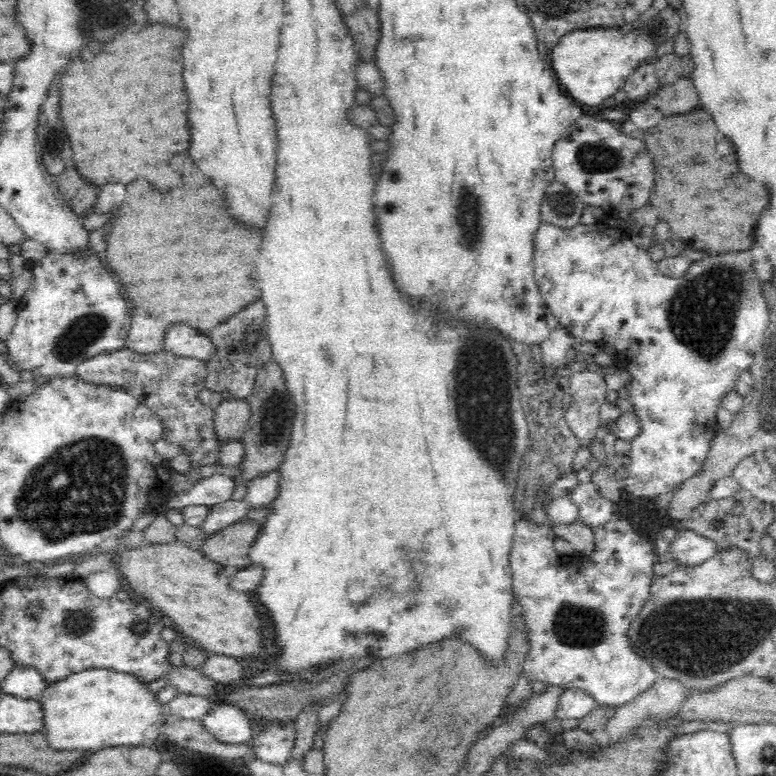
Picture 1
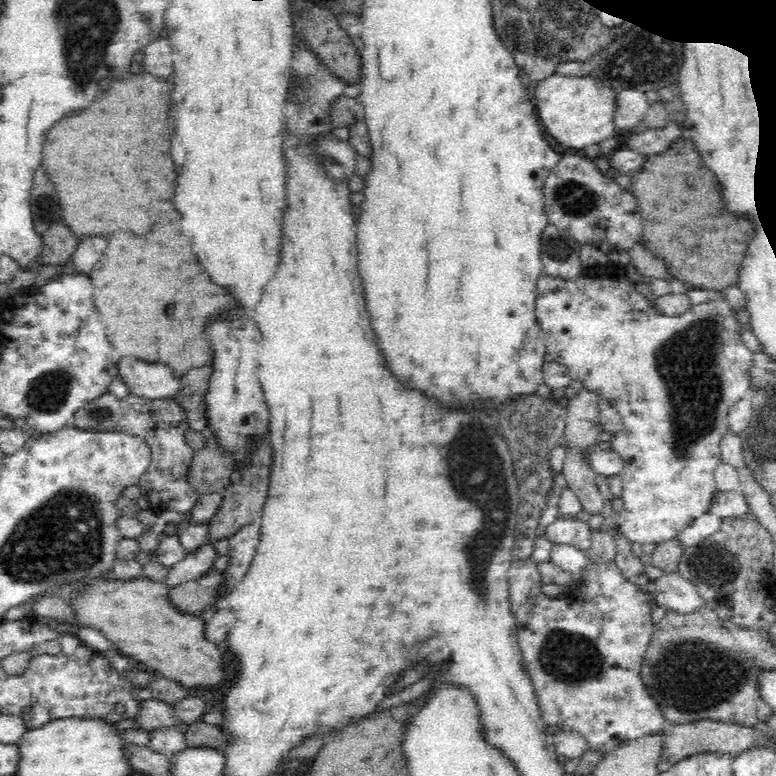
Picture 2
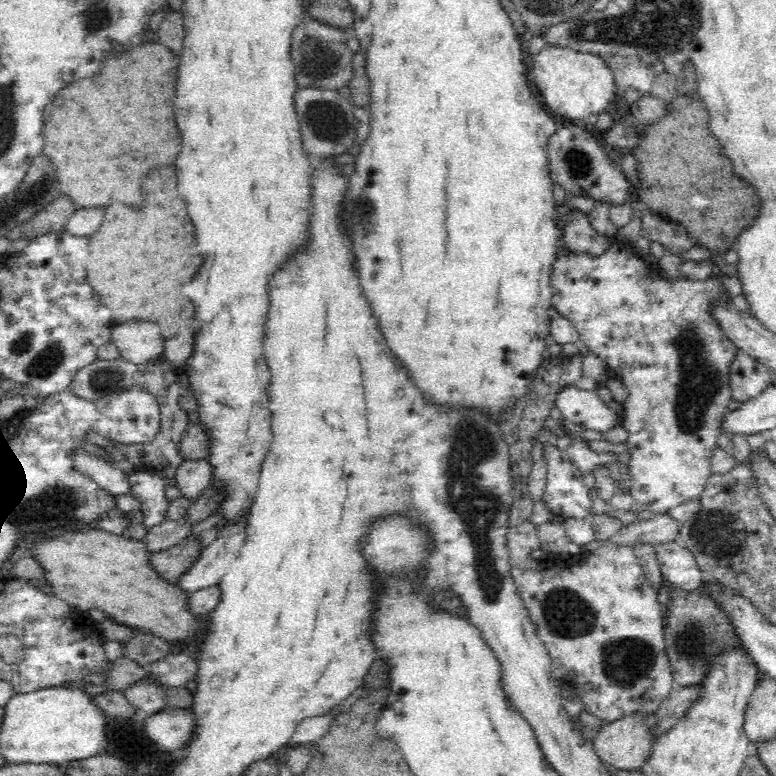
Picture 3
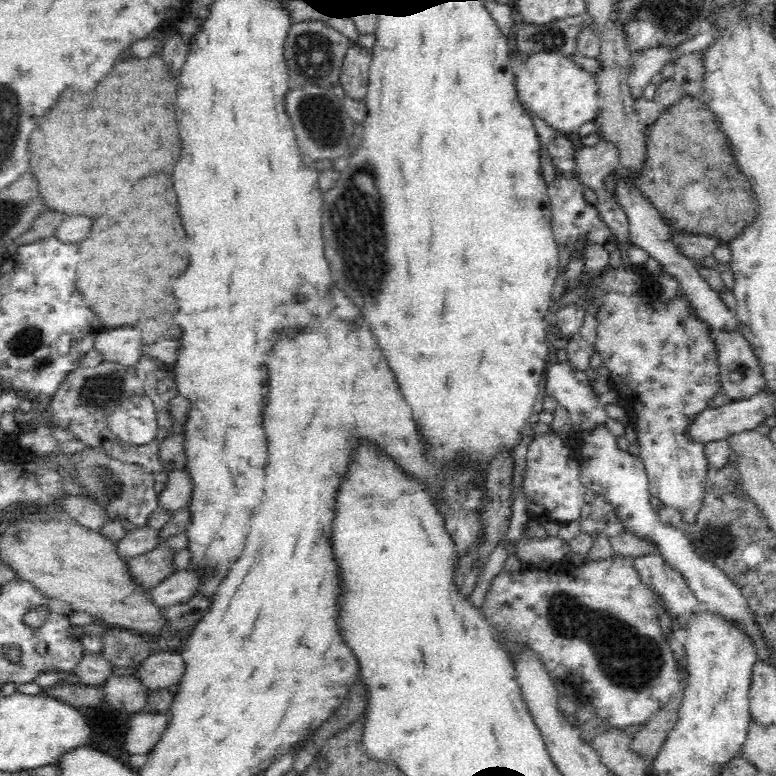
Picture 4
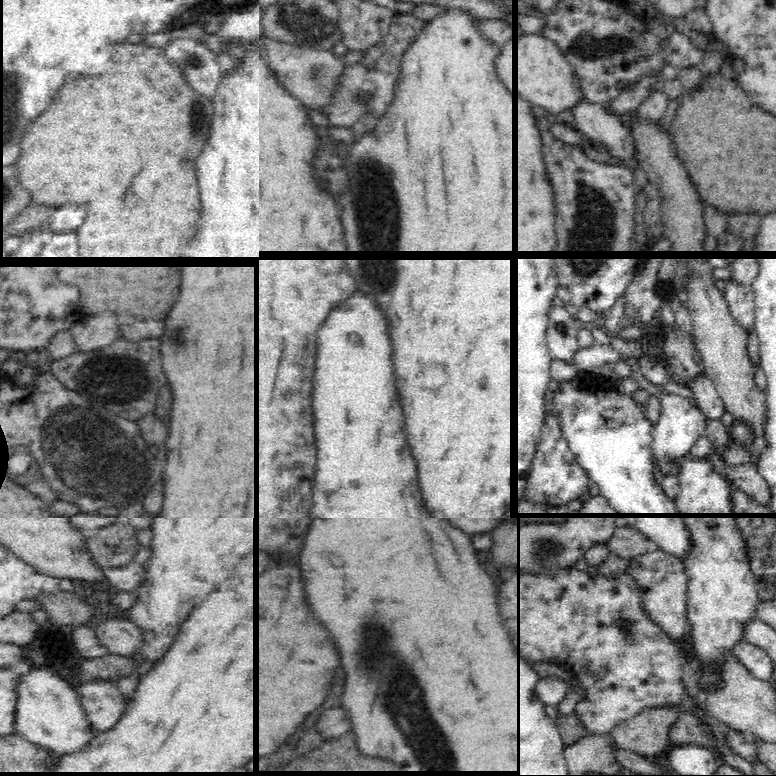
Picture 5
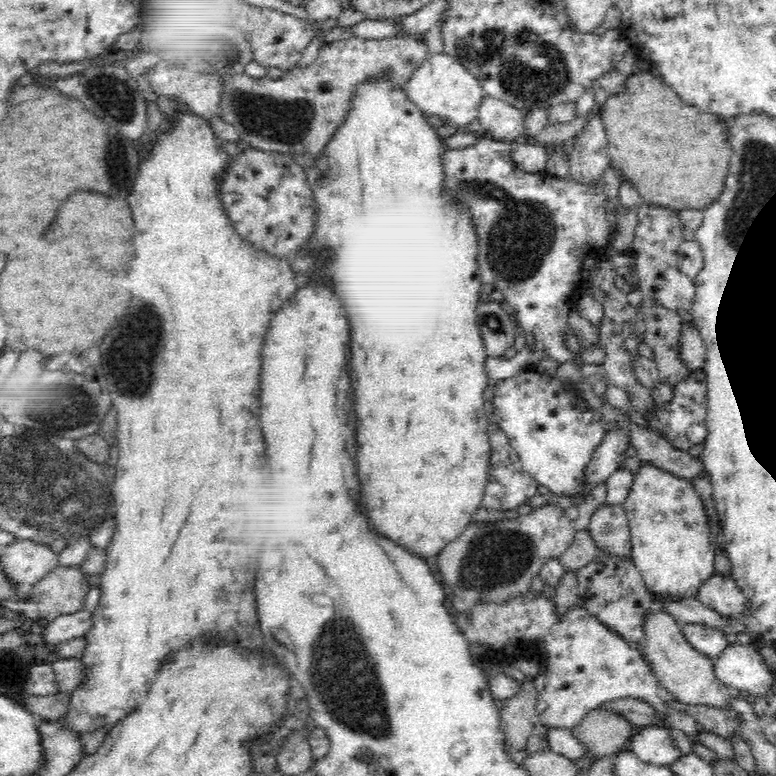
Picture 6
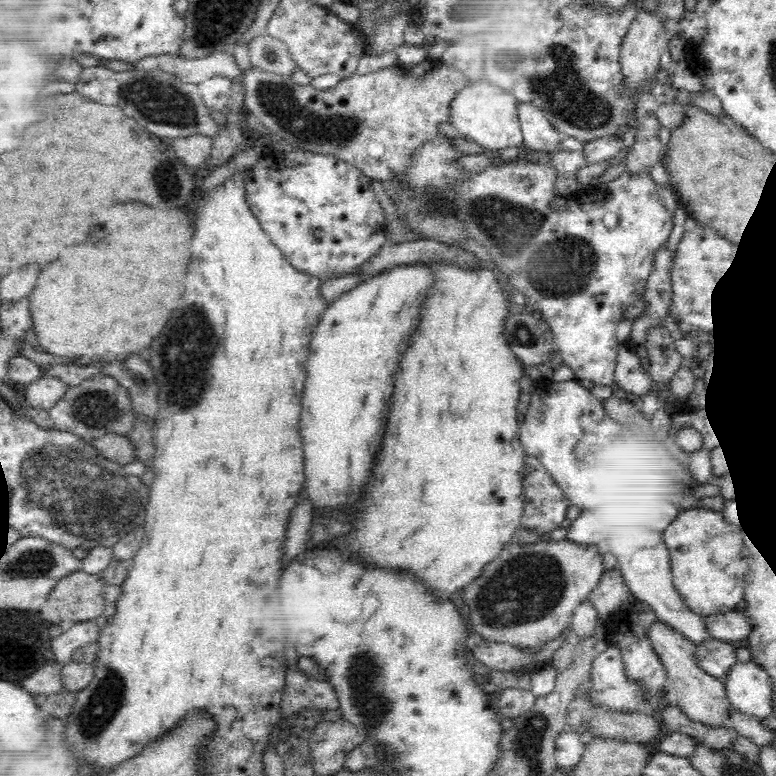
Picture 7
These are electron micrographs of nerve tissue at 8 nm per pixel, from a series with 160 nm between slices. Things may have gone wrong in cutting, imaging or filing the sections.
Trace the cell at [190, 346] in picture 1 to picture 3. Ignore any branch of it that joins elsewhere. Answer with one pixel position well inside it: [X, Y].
[138, 342]

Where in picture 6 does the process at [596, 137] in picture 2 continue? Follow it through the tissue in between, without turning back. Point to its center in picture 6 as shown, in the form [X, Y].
[443, 87]

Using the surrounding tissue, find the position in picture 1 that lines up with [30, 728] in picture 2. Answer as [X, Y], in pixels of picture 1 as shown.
[34, 687]

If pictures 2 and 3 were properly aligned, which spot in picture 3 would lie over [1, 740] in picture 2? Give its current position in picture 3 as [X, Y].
[5, 699]

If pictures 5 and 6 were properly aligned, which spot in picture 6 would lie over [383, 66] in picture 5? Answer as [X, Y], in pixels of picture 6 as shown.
[311, 86]

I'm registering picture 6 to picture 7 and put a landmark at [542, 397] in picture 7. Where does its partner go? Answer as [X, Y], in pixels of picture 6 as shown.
[500, 376]

